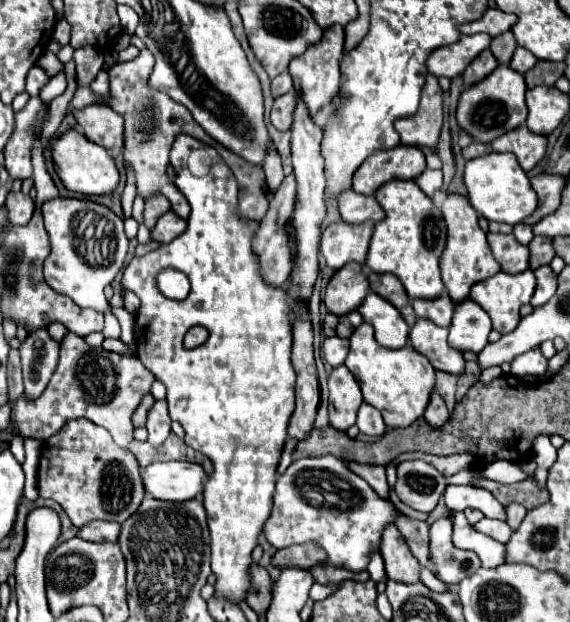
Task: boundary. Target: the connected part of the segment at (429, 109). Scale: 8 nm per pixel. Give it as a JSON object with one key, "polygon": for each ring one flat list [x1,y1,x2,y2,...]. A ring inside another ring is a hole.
{"polygon":[[433,74,427,76,417,114,397,120,395,128,401,136,401,144,437,146,443,128,443,90]]}

